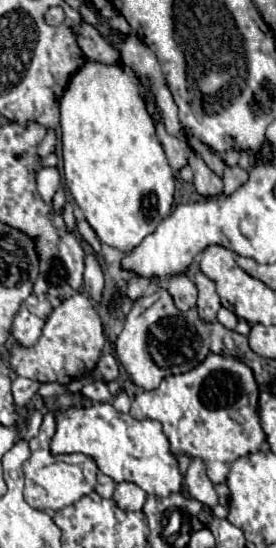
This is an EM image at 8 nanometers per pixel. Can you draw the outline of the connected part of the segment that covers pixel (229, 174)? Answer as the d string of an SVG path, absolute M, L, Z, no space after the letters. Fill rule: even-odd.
M239 165L237 167L225 167L225 173L223 173L223 183L225 183L225 195L231 195L235 193L245 181L249 179L249 173L245 169L241 169Z

